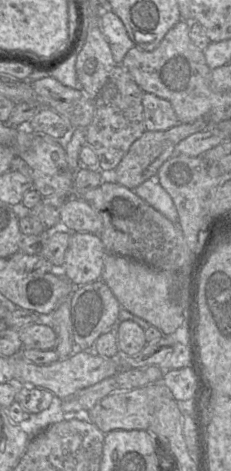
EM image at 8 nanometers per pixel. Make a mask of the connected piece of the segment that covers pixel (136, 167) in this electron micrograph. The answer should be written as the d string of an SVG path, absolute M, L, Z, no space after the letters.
M201 117L192 123L179 123L178 125L162 131L145 132L132 143L126 155L114 170L100 171L103 182L114 180L116 183L134 190L137 186L151 177L157 177L160 166L171 156L175 146L191 134L200 132L209 127L208 117Z

